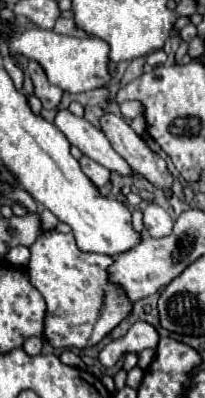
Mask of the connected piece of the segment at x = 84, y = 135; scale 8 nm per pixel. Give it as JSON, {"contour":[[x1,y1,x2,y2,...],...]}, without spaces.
{"contour":[[60,109,54,117,54,125,64,133,70,145,76,145,86,157,98,161,106,169,116,171,120,175,132,173,128,163,114,151,102,129,94,127,84,117,76,117,68,109]]}

